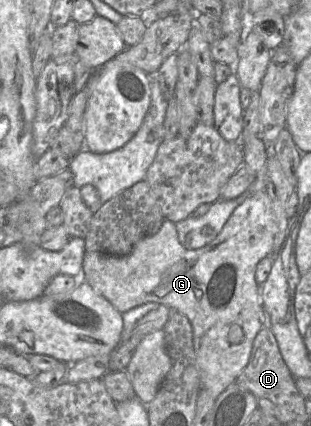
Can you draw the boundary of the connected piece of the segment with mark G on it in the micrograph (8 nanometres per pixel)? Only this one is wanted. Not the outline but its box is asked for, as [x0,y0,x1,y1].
[82,191,277,399]

